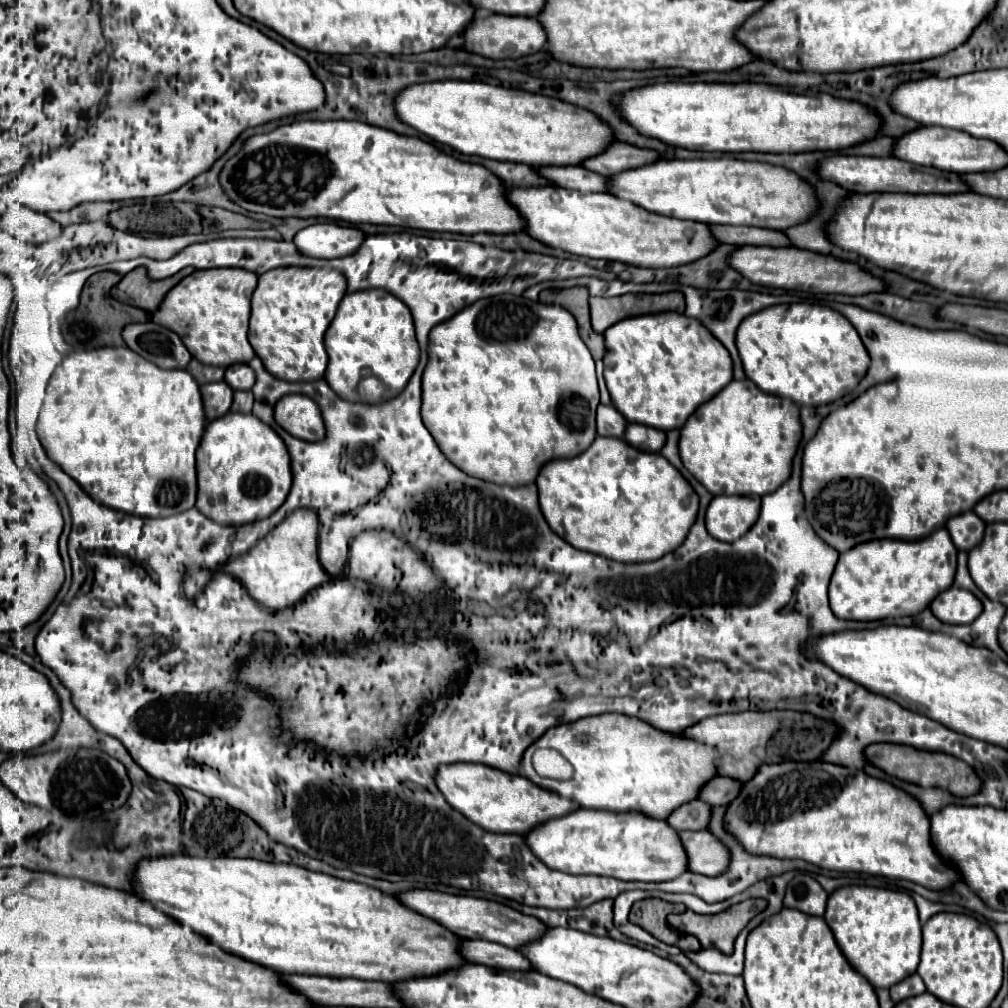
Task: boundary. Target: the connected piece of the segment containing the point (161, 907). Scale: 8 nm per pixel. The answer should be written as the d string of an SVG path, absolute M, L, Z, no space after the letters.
M172 854L172 856L164 856L164 858L144 858L136 864L136 870L130 878L132 882L132 894L142 900L152 904L158 912L168 914L172 920L176 920L178 924L190 928L192 932L204 936L208 942L220 946L224 952L240 956L244 960L256 962L260 966L272 968L280 974L328 974L332 978L360 978L360 980L382 980L382 982L392 982L392 978L406 978L408 974L436 974L436 970L444 970L444 966L460 966L464 964L462 958L456 958L456 950L452 950L452 946L456 946L456 942L460 942L460 938L456 938L454 934L448 934L448 930L436 926L436 922L428 922L428 918L416 918L416 914L412 914L412 910L404 910L404 906L396 906L396 902L392 902L392 898L388 898L388 894L382 894L376 888L358 884L358 882L348 882L348 880L340 880L328 874L320 874L320 872L310 872L306 868L300 868L296 864L274 864L274 862L262 862L262 860L254 860L254 858L228 858L228 856L218 856L218 858L196 858L196 856L186 856L186 854Z

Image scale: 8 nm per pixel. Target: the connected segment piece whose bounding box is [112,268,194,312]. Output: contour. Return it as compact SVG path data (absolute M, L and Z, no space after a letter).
M134 268L112 288L112 296L118 302L138 306L146 312L154 312L168 294L168 290L172 290L184 276L192 272L192 268L184 268L166 280L152 280L148 278L144 268Z

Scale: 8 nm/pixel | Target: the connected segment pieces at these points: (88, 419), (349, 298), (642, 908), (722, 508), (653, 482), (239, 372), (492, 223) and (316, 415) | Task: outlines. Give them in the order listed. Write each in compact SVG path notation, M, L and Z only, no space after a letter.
M104 346L104 348L94 348L94 350L74 350L70 352L54 370L48 388L46 388L46 398L44 406L38 416L38 438L46 450L46 454L70 476L96 498L96 502L126 512L126 514L136 514L136 516L146 516L146 518L164 518L164 516L174 516L180 512L186 512L194 508L196 504L196 448L200 444L202 432L206 426L206 414L204 414L204 402L202 394L198 388L198 382L188 374L188 370L164 370L158 368L156 364L148 362L140 354L132 352L130 348L114 348L114 346Z
M382 288L350 292L342 298L340 310L324 336L328 346L328 370L324 380L352 402L380 404L404 390L420 362L414 320L408 306Z
M646 898L646 900L640 900L632 906L630 922L644 928L654 938L682 948L684 952L698 952L702 946L694 936L680 934L680 932L672 930L666 922L668 914L672 914L672 912L678 914L684 910L686 910L684 904L670 904L670 902L664 902L660 898Z
M712 498L706 510L706 530L712 538L734 542L756 522L760 498Z
M598 436L592 442L592 446L586 452L578 454L576 458L562 458L562 460L544 464L536 478L536 484L540 488L540 510L542 510L548 526L552 528L552 532L556 532L560 538L564 538L568 544L572 544L578 550L586 550L586 552L592 552L592 554L598 554L598 556L604 556L610 560L620 560L620 562L648 562L648 560L662 558L664 554L668 554L668 550L676 550L676 546L680 546L680 542L684 542L684 534L688 534L688 530L698 514L698 494L690 488L690 484L682 478L680 472L676 474L676 468L662 454L640 452L620 438Z
M232 364L226 368L224 382L228 382L232 390L250 390L256 382L256 374L248 364Z
M304 120L282 124L272 132L250 136L218 176L224 194L248 212L276 218L322 216L350 224L388 224L414 230L456 234L520 232L516 210L500 198L502 182L484 166L460 162L432 144L350 120Z
M288 394L274 406L276 422L292 436L308 442L326 438L326 426L320 406L304 394Z

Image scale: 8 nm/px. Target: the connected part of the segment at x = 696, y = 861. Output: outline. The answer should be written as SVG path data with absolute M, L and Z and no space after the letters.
M678 832L688 856L688 870L702 876L718 876L728 866L728 850L708 832Z

